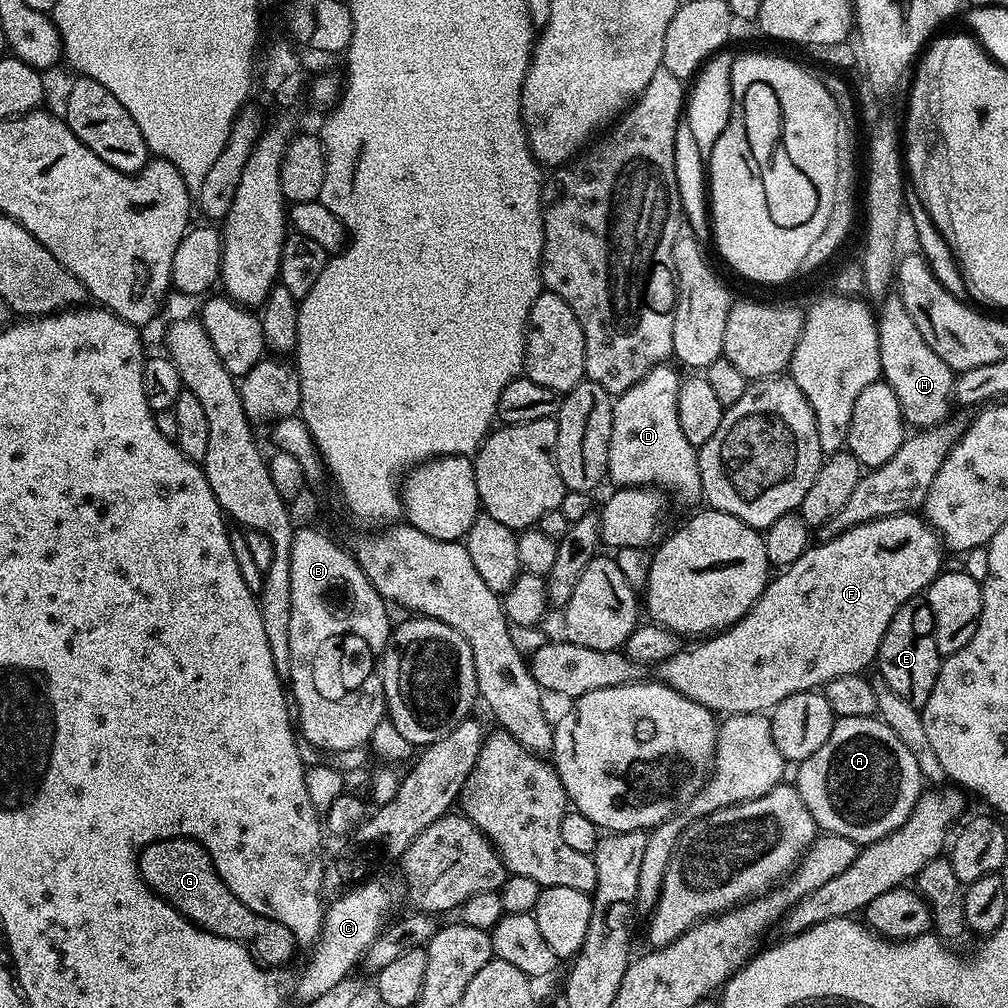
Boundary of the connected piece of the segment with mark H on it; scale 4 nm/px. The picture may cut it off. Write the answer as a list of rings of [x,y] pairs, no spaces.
[[[898,294],[884,297],[878,310],[878,346],[880,347],[880,371],[884,383],[898,394],[898,406],[902,410],[905,421],[913,429],[933,428],[935,424],[943,424],[949,419],[954,408],[954,373],[934,350],[930,350],[926,338],[918,326],[914,326],[914,318],[903,305]]]

